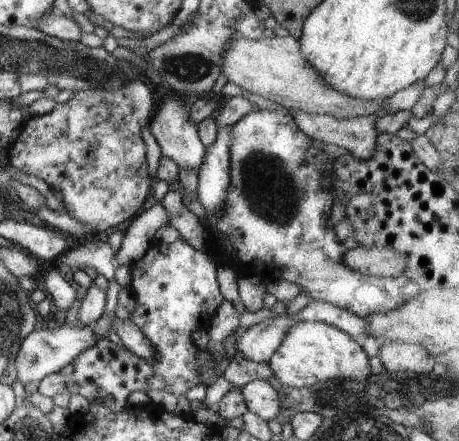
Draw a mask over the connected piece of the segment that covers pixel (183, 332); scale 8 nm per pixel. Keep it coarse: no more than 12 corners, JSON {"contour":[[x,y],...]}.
{"contour":[[178,238],[130,268],[130,322],[166,392],[202,384],[192,334],[225,301],[217,266]]}

